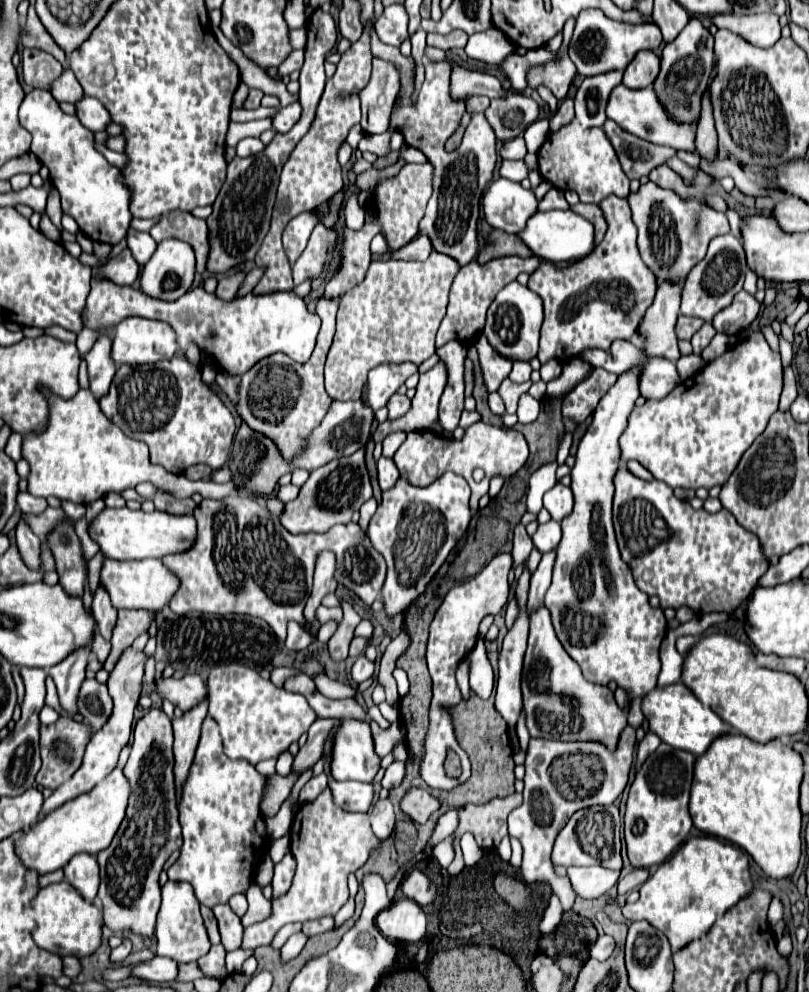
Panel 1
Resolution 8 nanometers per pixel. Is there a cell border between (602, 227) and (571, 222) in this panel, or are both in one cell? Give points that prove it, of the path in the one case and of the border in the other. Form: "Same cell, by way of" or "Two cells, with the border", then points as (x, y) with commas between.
Two cells, with the border (571, 208), (571, 210), (574, 210), (575, 212), (582, 214), (586, 219), (588, 219), (588, 221), (591, 221), (594, 224), (595, 244), (597, 244)

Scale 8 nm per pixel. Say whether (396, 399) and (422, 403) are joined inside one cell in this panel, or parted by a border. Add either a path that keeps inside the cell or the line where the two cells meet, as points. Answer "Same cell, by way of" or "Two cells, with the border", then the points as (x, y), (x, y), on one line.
Two cells, with the border (387, 419), (399, 419), (400, 417), (402, 417), (402, 415), (405, 415), (410, 410), (411, 400)

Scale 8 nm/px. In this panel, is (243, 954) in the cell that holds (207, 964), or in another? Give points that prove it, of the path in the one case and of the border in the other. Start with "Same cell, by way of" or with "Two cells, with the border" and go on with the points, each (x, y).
Two cells, with the border (227, 952), (227, 955), (225, 956), (225, 966), (227, 974)

